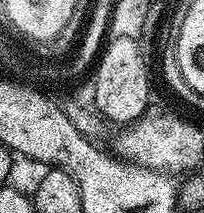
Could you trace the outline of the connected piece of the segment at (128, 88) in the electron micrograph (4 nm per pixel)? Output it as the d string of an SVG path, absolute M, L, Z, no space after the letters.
M110 37L97 58L95 73L92 73L98 111L107 122L115 121L118 127L137 121L149 110L146 108L150 105L150 73L146 70L146 57L141 48L143 46L132 38Z

